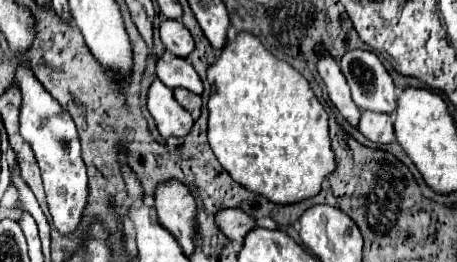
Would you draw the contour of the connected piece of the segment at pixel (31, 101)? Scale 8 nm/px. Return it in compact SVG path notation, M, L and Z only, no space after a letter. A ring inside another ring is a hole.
M18 68L18 86L22 92L22 110L20 110L20 134L32 146L38 166L42 170L48 210L52 214L52 224L58 232L70 234L80 224L82 210L88 202L88 176L80 156L78 130L70 114L42 88L34 74L26 68Z

